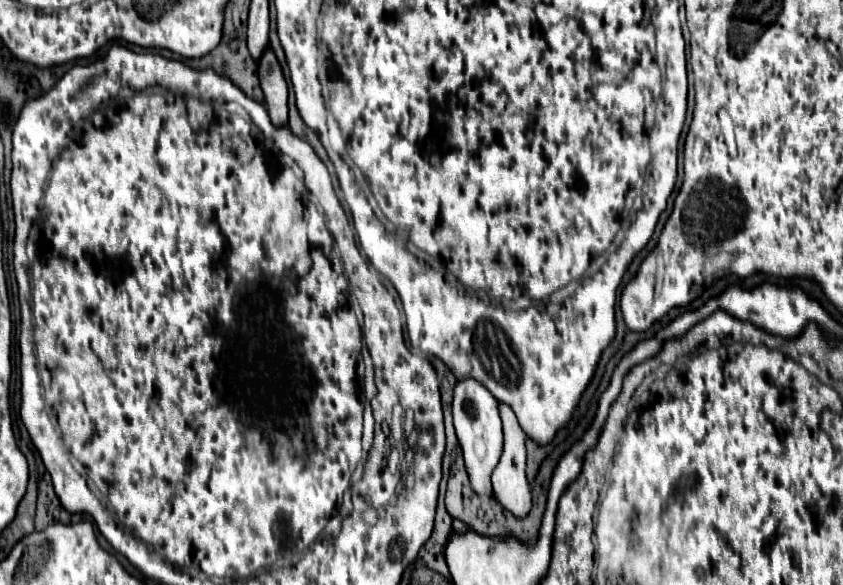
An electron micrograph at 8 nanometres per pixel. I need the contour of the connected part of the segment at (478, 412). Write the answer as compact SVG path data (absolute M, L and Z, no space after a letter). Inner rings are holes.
M472 378L460 380L454 388L452 416L454 416L454 428L456 428L456 436L464 454L464 464L466 464L472 490L480 496L494 496L490 474L502 456L502 444L504 444L502 420L498 414L498 400L476 380Z

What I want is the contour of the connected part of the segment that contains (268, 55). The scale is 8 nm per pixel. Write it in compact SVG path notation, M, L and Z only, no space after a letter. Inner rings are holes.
M266 48L258 60L258 78L272 124L288 124L288 84L272 48Z

